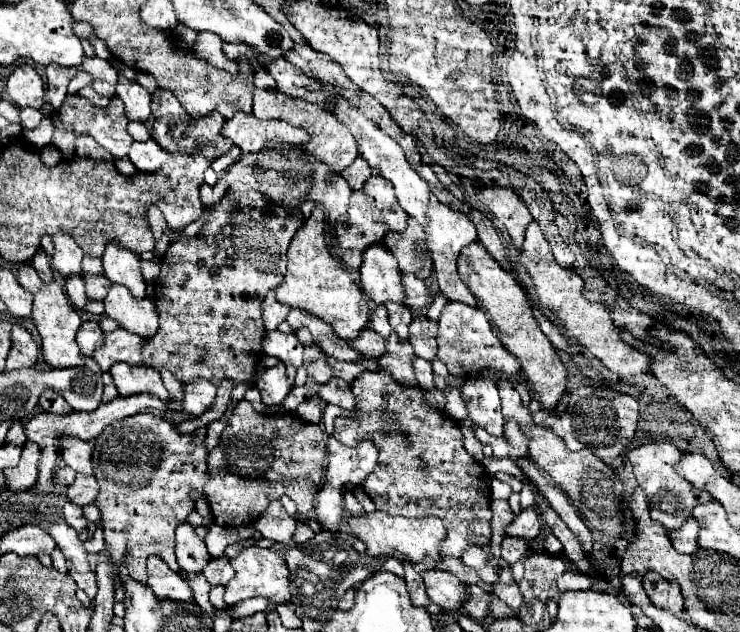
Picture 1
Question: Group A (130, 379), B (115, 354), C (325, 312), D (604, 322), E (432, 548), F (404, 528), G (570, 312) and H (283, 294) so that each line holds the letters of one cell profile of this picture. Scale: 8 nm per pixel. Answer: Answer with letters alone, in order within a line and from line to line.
A
B
C H
D G
E F

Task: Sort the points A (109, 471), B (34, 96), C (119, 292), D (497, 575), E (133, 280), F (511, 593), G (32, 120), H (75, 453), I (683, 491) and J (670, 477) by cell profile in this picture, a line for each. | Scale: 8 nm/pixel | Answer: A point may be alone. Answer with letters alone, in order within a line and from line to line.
A
B
C
D
E
F
G
H
I J

